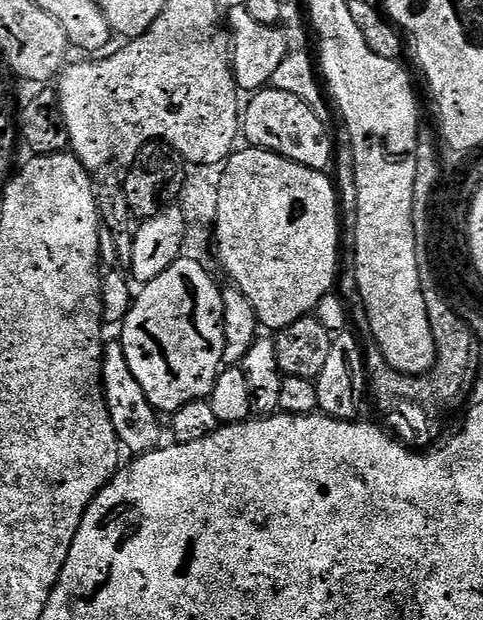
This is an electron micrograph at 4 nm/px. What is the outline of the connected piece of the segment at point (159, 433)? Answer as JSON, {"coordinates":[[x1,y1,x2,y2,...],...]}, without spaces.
{"coordinates":[[104,342,101,383,109,421,113,421,113,433,117,433,120,448,124,452,131,451,130,454,136,456,154,451,160,446,165,439,164,424,163,427,159,424,160,412,155,410,149,397,145,397,141,385,137,385,137,377,133,377,133,369,129,369,129,361,125,361,125,349,122,342]]}

